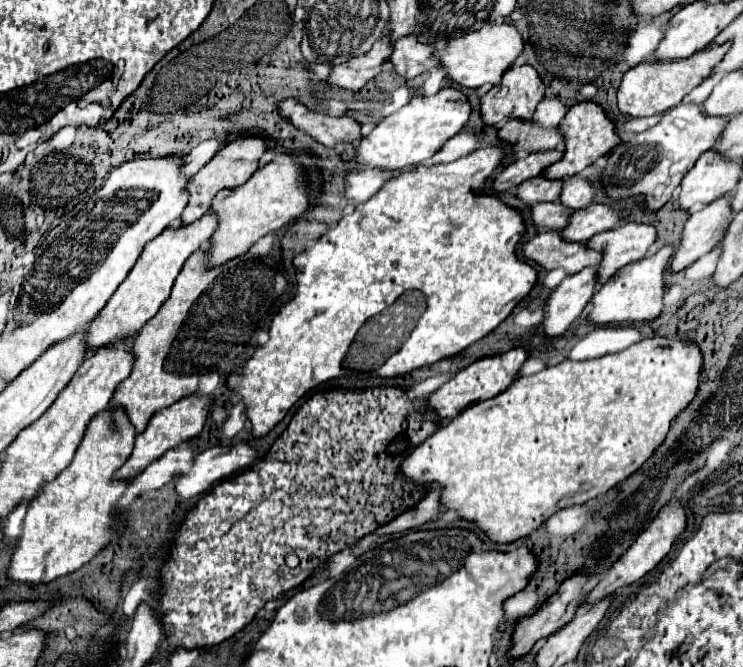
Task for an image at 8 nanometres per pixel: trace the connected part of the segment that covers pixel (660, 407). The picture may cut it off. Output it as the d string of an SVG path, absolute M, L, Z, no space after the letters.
M645 338L645 340L625 348L621 352L607 354L607 356L601 356L595 360L577 362L577 360L567 358L557 366L549 366L549 368L545 368L533 376L525 376L525 378L515 380L497 398L483 400L483 402L473 404L467 410L463 410L459 416L455 416L443 428L439 428L435 434L431 434L425 442L421 442L415 450L411 450L399 466L399 474L403 478L415 482L415 484L439 484L439 488L441 488L441 496L439 496L441 512L455 510L461 520L469 520L469 522L477 524L477 528L483 530L485 536L489 536L493 542L499 542L499 544L515 542L523 536L527 536L529 532L537 530L557 510L563 510L563 508L569 508L575 504L585 504L585 502L597 498L599 494L605 494L615 484L623 482L625 478L629 478L655 452L655 448L663 442L663 438L669 430L669 422L675 418L675 414L679 414L679 410L683 406L687 406L687 402L695 396L695 390L699 386L701 364L703 364L703 358L701 358L697 346L691 346L691 344L679 342L679 340L669 340L669 338Z

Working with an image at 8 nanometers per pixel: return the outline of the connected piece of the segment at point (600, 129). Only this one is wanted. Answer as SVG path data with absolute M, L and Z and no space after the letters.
M579 102L575 106L569 108L569 112L565 114L565 118L561 120L561 124L557 126L559 132L563 134L565 140L565 152L563 158L557 160L555 164L547 166L541 174L549 180L563 180L569 176L575 176L579 172L583 172L589 164L593 164L597 158L605 156L613 146L619 144L619 134L615 132L615 124L605 116L603 108L593 104L593 102Z

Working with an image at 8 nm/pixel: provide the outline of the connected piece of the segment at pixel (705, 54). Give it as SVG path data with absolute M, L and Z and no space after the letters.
M715 46L711 50L699 50L691 58L685 58L685 62L667 62L663 66L651 66L651 62L643 62L627 70L617 92L619 112L631 118L643 118L663 114L675 108L695 86L699 86L711 74L711 70L723 60L725 54L727 46Z

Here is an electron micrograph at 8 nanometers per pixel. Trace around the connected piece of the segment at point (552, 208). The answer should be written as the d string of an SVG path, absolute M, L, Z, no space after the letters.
M543 202L531 208L533 224L545 230L563 230L569 216L571 210L563 210L563 206L559 206L557 202Z

